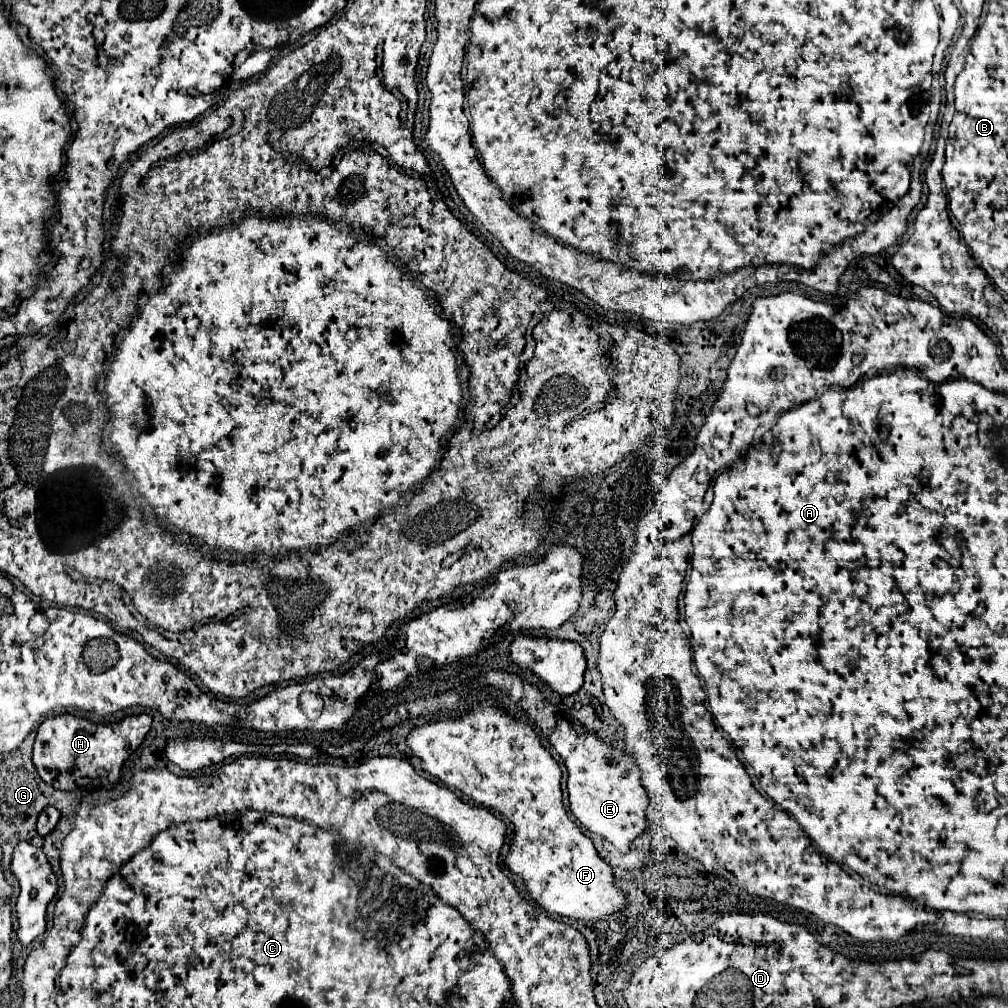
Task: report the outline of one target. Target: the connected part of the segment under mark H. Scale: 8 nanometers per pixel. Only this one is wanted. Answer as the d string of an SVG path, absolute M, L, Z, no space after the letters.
M147 713L129 715L117 723L91 723L77 715L55 715L45 719L35 737L33 763L45 783L55 789L71 791L79 777L99 779L105 787L111 787L121 773L123 761L141 745L151 729L153 717Z

